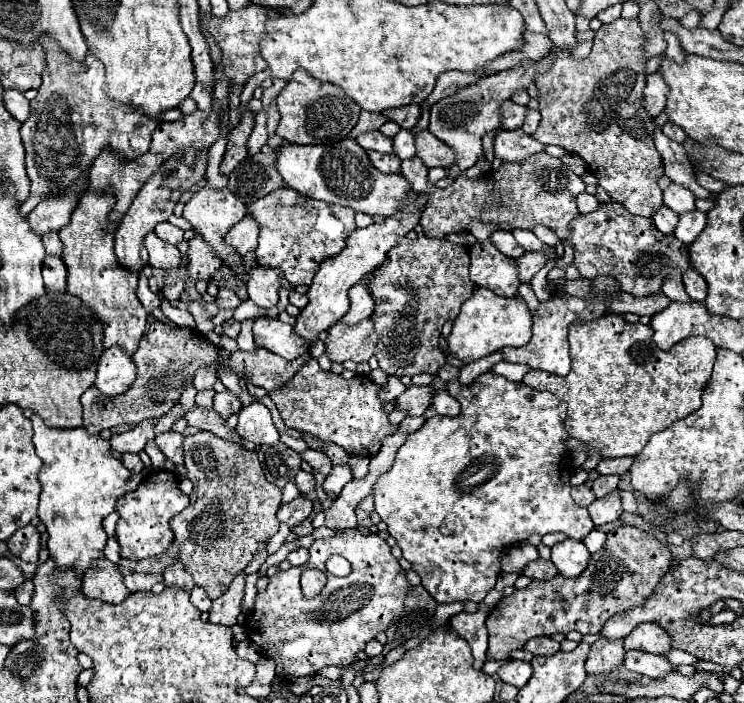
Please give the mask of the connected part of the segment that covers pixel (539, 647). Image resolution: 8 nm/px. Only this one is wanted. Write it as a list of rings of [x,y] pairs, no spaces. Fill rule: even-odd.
[[[535,637],[531,641],[527,641],[525,651],[533,653],[533,655],[553,655],[561,649],[561,645],[557,641],[553,641],[551,637]]]

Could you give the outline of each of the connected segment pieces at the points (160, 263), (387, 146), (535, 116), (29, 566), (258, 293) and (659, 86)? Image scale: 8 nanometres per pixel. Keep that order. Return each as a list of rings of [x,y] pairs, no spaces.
[[[154,232],[148,233],[144,239],[149,255],[149,264],[159,269],[177,269],[181,265],[182,254],[172,244],[159,239]]]
[[[369,131],[357,137],[357,143],[363,149],[373,149],[373,151],[381,151],[381,153],[393,153],[393,141],[389,137],[383,137],[381,131]]]
[[[531,109],[531,111],[529,111],[529,115],[525,117],[525,123],[523,123],[523,127],[521,127],[521,129],[523,129],[525,133],[531,133],[531,135],[533,135],[533,133],[535,133],[535,129],[537,129],[537,125],[539,125],[539,121],[541,121],[539,111],[533,111],[533,109]]]
[[[5,553],[5,557],[9,557],[9,559],[11,559],[11,561],[13,561],[21,571],[23,571],[23,575],[25,575],[27,581],[33,578],[37,565],[33,565],[33,563],[25,563],[25,561],[21,561],[19,557],[13,557],[13,553]]]
[[[253,265],[253,269],[249,271],[251,279],[247,281],[247,293],[249,293],[249,299],[263,307],[263,309],[271,309],[277,305],[279,301],[279,281],[281,281],[281,275],[277,269],[269,269],[269,267],[259,267],[259,265]]]
[[[655,71],[647,75],[647,87],[645,87],[645,107],[651,117],[657,117],[665,109],[667,101],[667,83],[663,81],[661,73]]]

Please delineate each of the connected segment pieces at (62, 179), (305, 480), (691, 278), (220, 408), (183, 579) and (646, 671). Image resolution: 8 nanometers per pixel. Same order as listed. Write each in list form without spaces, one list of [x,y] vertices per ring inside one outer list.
[[[41,37],[45,45],[45,69],[43,69],[43,83],[37,89],[37,97],[31,101],[31,115],[29,119],[21,125],[21,139],[23,147],[27,151],[25,155],[25,167],[27,167],[27,177],[31,179],[31,195],[57,195],[65,191],[75,179],[83,177],[89,171],[89,165],[95,161],[95,157],[103,151],[103,147],[115,149],[121,157],[139,157],[147,153],[149,143],[151,143],[151,133],[159,125],[159,121],[147,117],[139,107],[123,105],[115,99],[111,99],[105,93],[105,67],[103,63],[87,51],[87,57],[83,63],[75,61],[73,57],[67,57],[55,41],[49,37]]]
[[[299,471],[297,473],[297,477],[295,477],[295,483],[297,483],[297,487],[299,487],[299,491],[305,495],[305,493],[309,493],[313,487],[315,487],[315,477],[311,475],[311,473],[307,473],[307,471]]]
[[[687,269],[683,273],[683,285],[685,285],[687,295],[693,301],[705,301],[705,297],[707,297],[707,285],[705,285],[705,279],[695,269]]]
[[[231,391],[215,393],[215,397],[213,397],[213,409],[217,411],[219,417],[227,419],[229,415],[233,415],[233,413],[237,413],[241,409],[241,401]]]
[[[177,559],[177,561],[173,561],[165,571],[163,571],[163,581],[165,581],[165,585],[179,585],[179,587],[185,587],[185,589],[193,589],[195,587],[195,581],[193,581],[193,577],[185,571],[185,567],[183,567],[183,563]]]
[[[627,651],[623,665],[629,671],[635,671],[639,675],[647,675],[651,679],[661,679],[661,677],[669,675],[671,671],[675,671],[675,667],[667,661],[667,657],[649,655],[643,651]]]

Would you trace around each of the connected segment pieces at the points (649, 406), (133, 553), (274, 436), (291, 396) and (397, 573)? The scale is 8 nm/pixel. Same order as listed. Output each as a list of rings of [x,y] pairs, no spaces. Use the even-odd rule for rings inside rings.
[[[607,313],[593,321],[575,321],[569,325],[571,343],[571,371],[565,377],[551,375],[547,371],[529,371],[523,383],[537,391],[551,391],[563,399],[567,407],[567,433],[601,457],[635,457],[641,453],[649,437],[667,429],[673,421],[683,419],[701,407],[701,391],[705,389],[717,349],[707,337],[689,337],[673,345],[669,351],[659,351],[651,339],[653,329],[643,323],[627,323],[621,315]]]
[[[155,471],[149,477],[145,477],[135,491],[125,493],[117,501],[117,513],[121,515],[121,519],[117,523],[117,541],[121,545],[121,557],[125,557],[125,559],[147,559],[147,557],[155,557],[155,555],[163,553],[173,543],[173,531],[169,527],[169,521],[171,521],[173,515],[183,511],[187,505],[189,505],[189,497],[179,491],[177,475],[173,471]]]
[[[253,401],[239,411],[235,431],[239,433],[239,437],[253,441],[255,445],[273,445],[279,441],[279,431],[273,425],[271,411],[261,401]]]
[[[309,359],[283,389],[269,393],[289,429],[311,433],[321,441],[343,447],[349,455],[365,457],[373,457],[379,451],[381,441],[395,433],[395,425],[387,421],[383,401],[377,395],[379,387],[369,377],[355,375],[353,379],[343,379],[331,371],[323,371],[315,359]]]
[[[345,529],[345,531],[339,531],[335,537],[313,541],[309,551],[311,551],[311,559],[307,561],[307,565],[291,567],[289,571],[279,571],[277,575],[271,577],[267,589],[257,593],[255,609],[247,623],[251,641],[255,641],[267,657],[275,659],[277,675],[281,679],[313,675],[327,665],[345,667],[355,663],[357,651],[365,649],[365,643],[375,639],[377,633],[387,631],[387,627],[403,613],[403,603],[411,587],[399,561],[391,555],[391,547],[387,545],[387,541],[375,533],[363,535],[357,529]],[[331,555],[347,557],[347,561],[351,563],[351,573],[347,577],[335,577],[325,569],[325,561]],[[305,569],[321,569],[327,575],[327,585],[319,597],[313,597],[313,599],[303,597],[299,587],[299,575]]]

